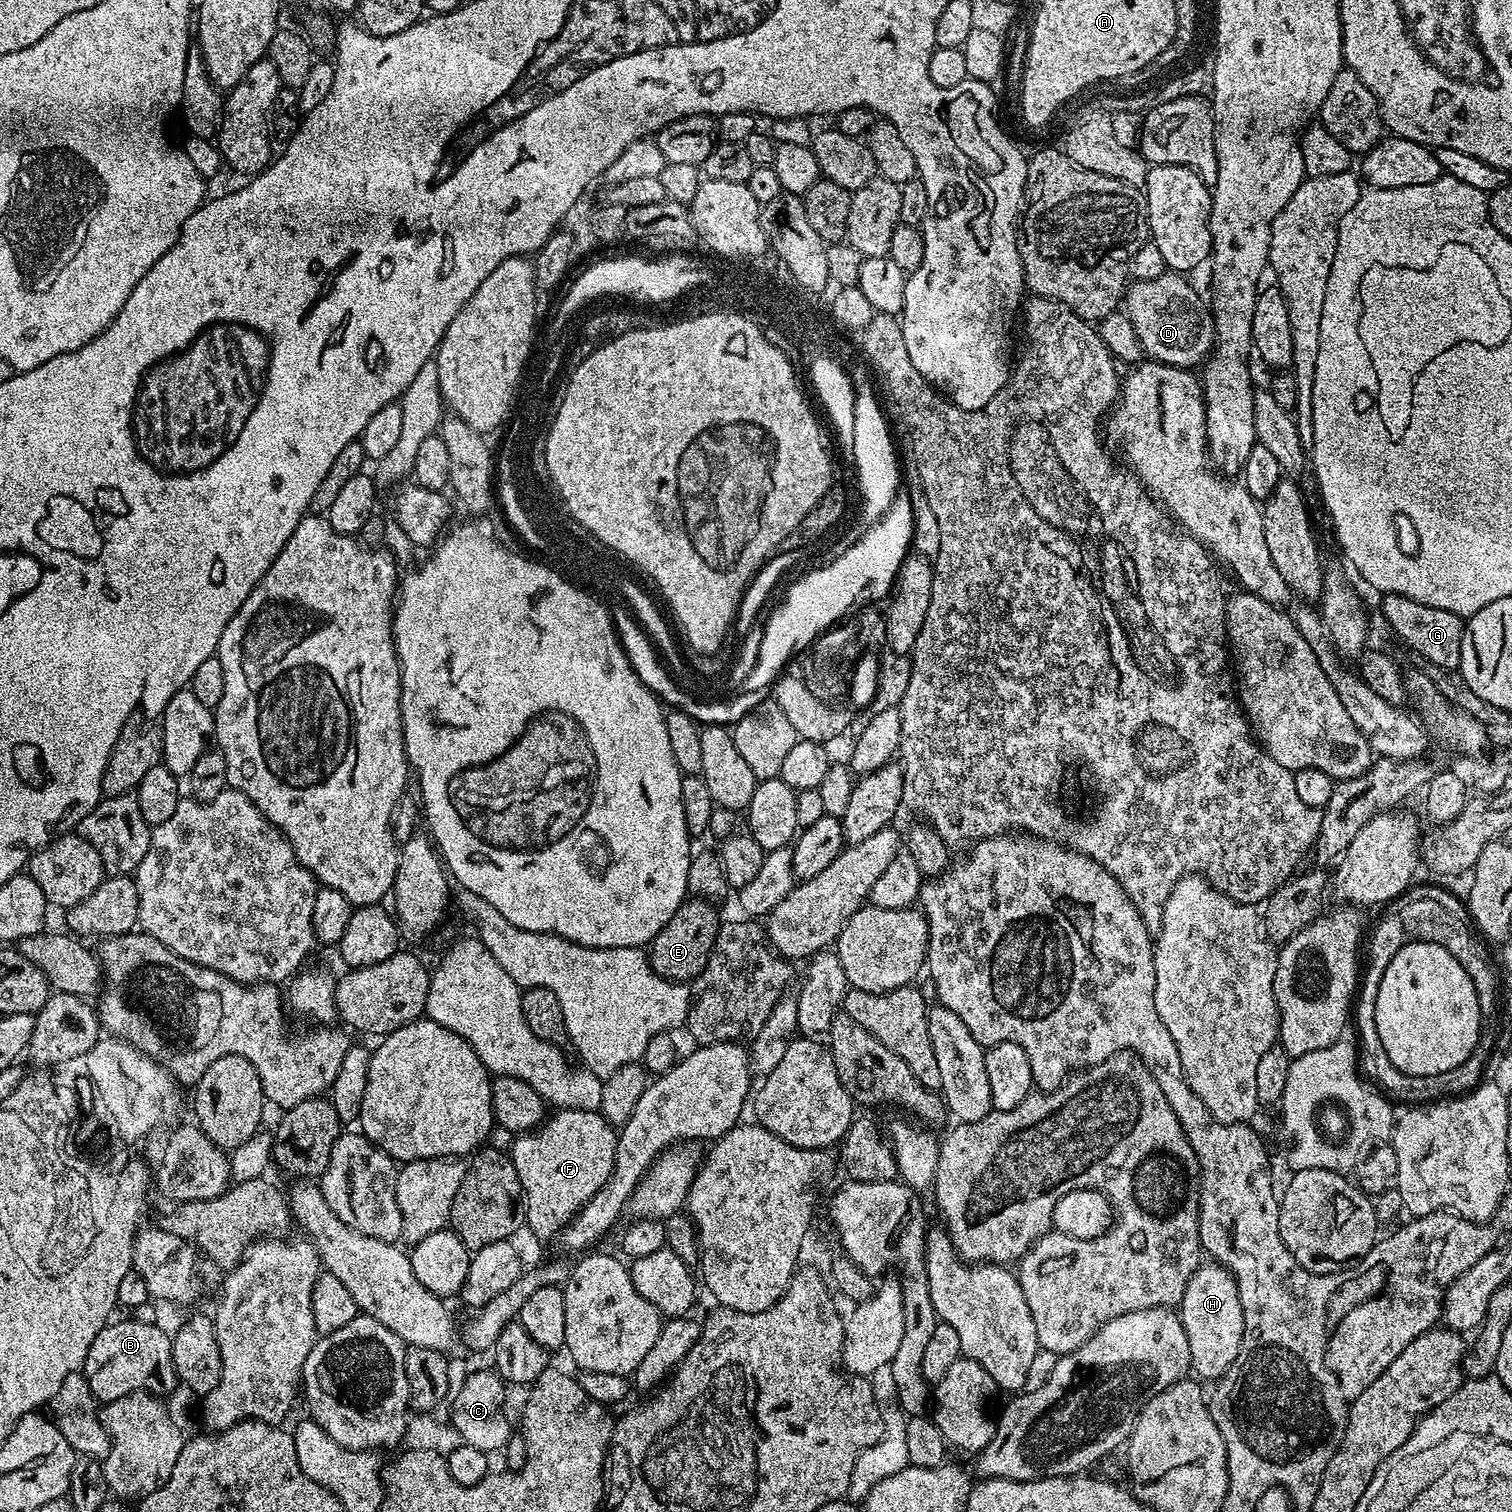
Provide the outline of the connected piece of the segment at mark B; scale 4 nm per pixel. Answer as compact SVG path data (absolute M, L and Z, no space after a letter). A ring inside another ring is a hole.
M116 1318L105 1324L103 1330L94 1338L94 1342L90 1342L90 1350L84 1359L82 1371L97 1401L117 1400L126 1394L141 1390L153 1394L165 1394L164 1392L172 1392L178 1388L178 1377L172 1353L172 1337L154 1323L137 1318L131 1318L131 1320Z

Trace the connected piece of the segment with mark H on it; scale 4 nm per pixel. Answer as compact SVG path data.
M1215 1262L1201 1263L1186 1286L1186 1294L1178 1305L1178 1315L1190 1342L1191 1371L1197 1372L1195 1375L1201 1381L1219 1381L1234 1358L1238 1358L1244 1333L1242 1302L1231 1272Z

